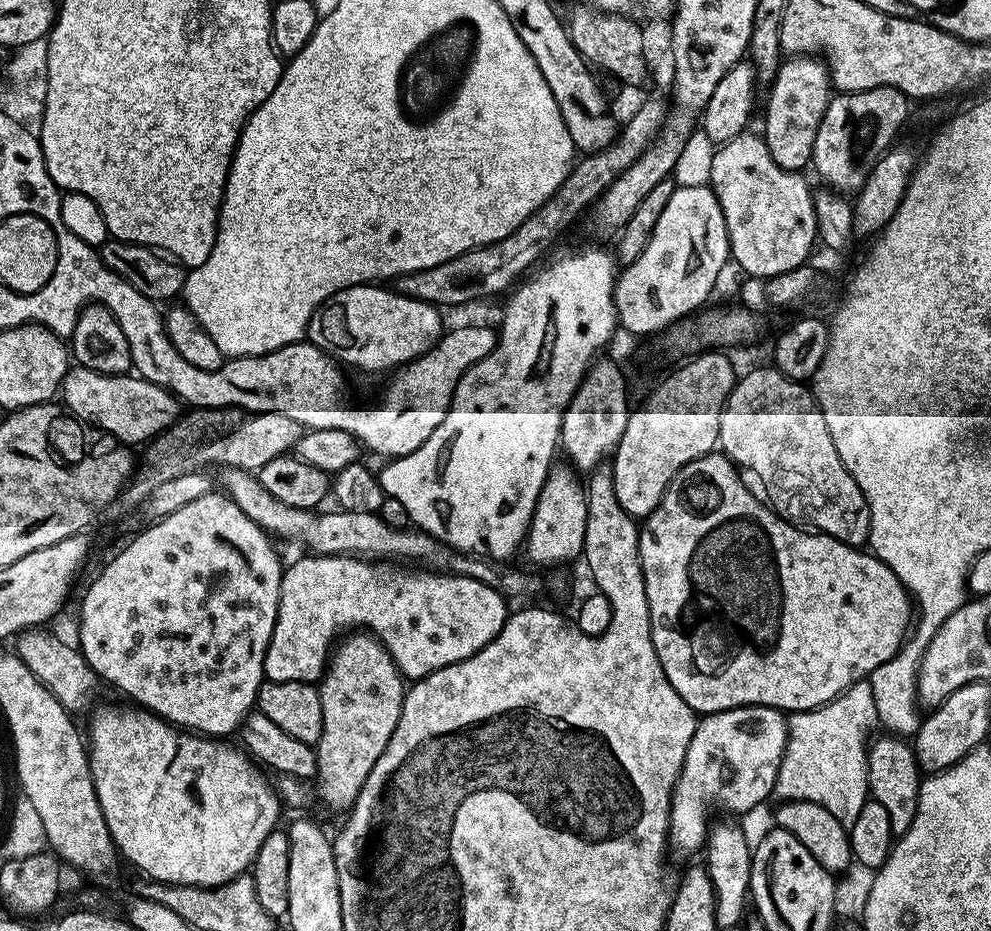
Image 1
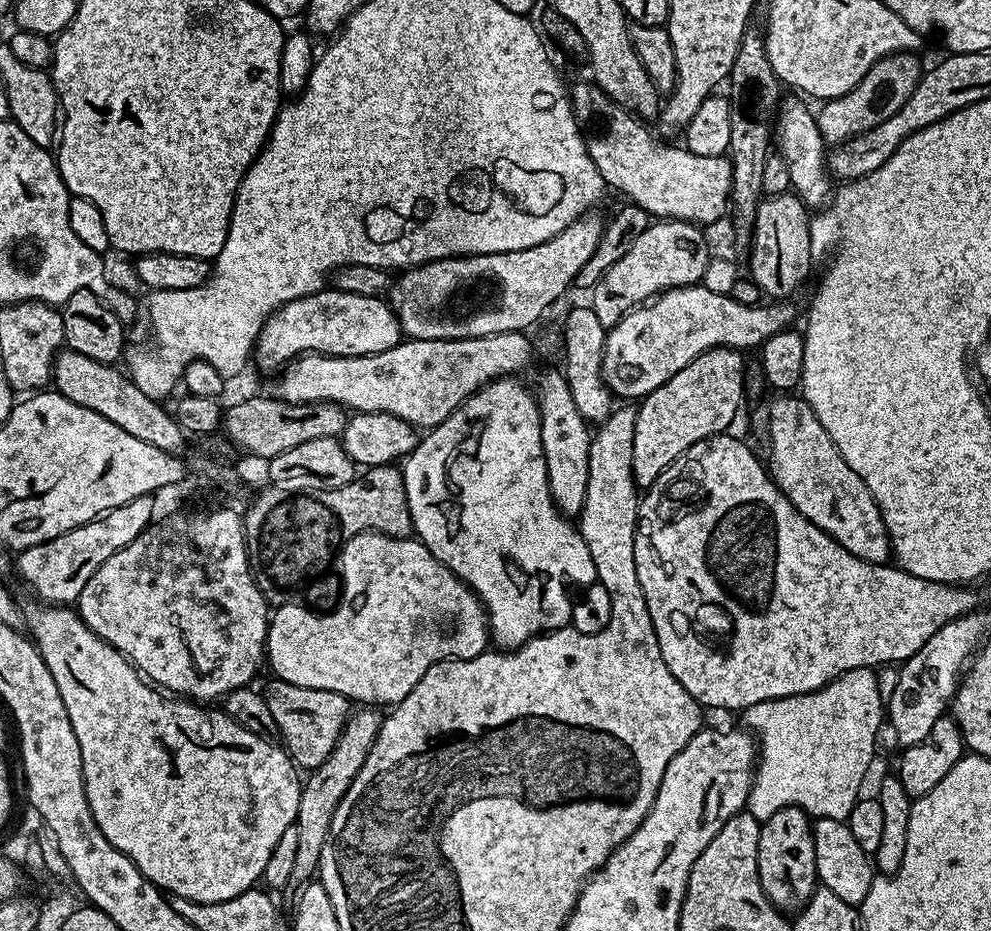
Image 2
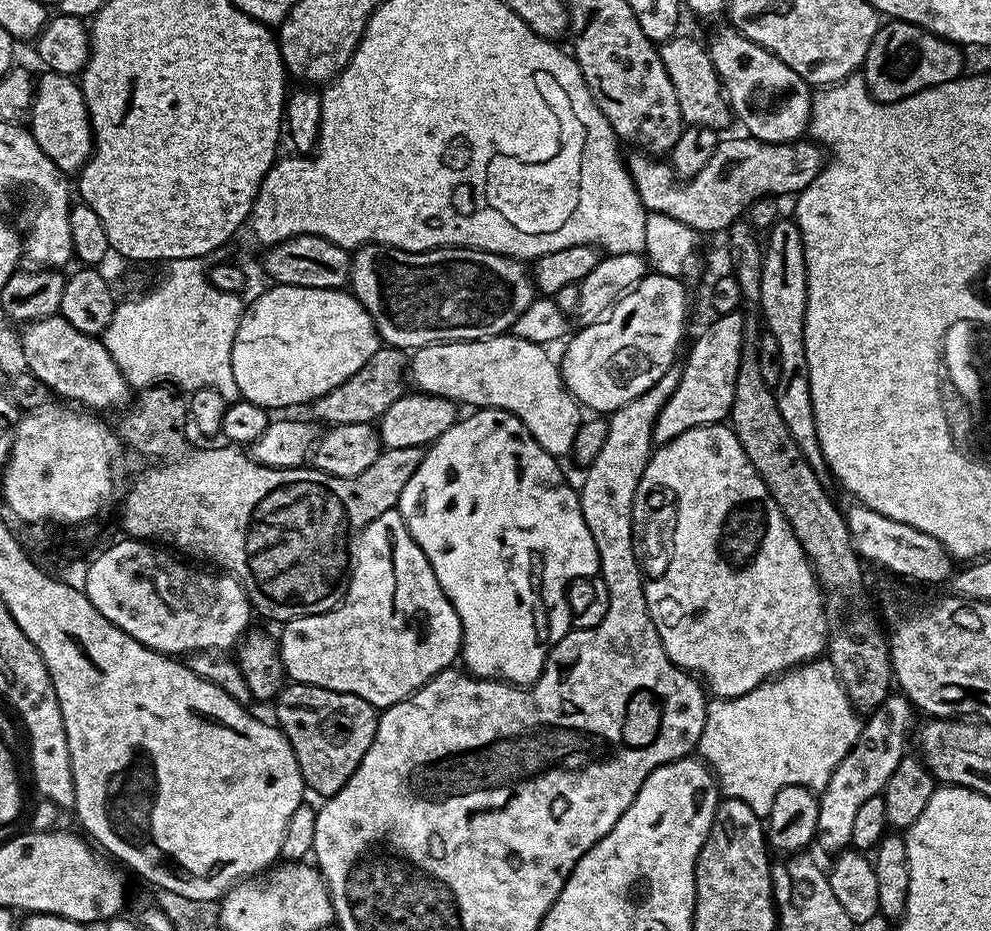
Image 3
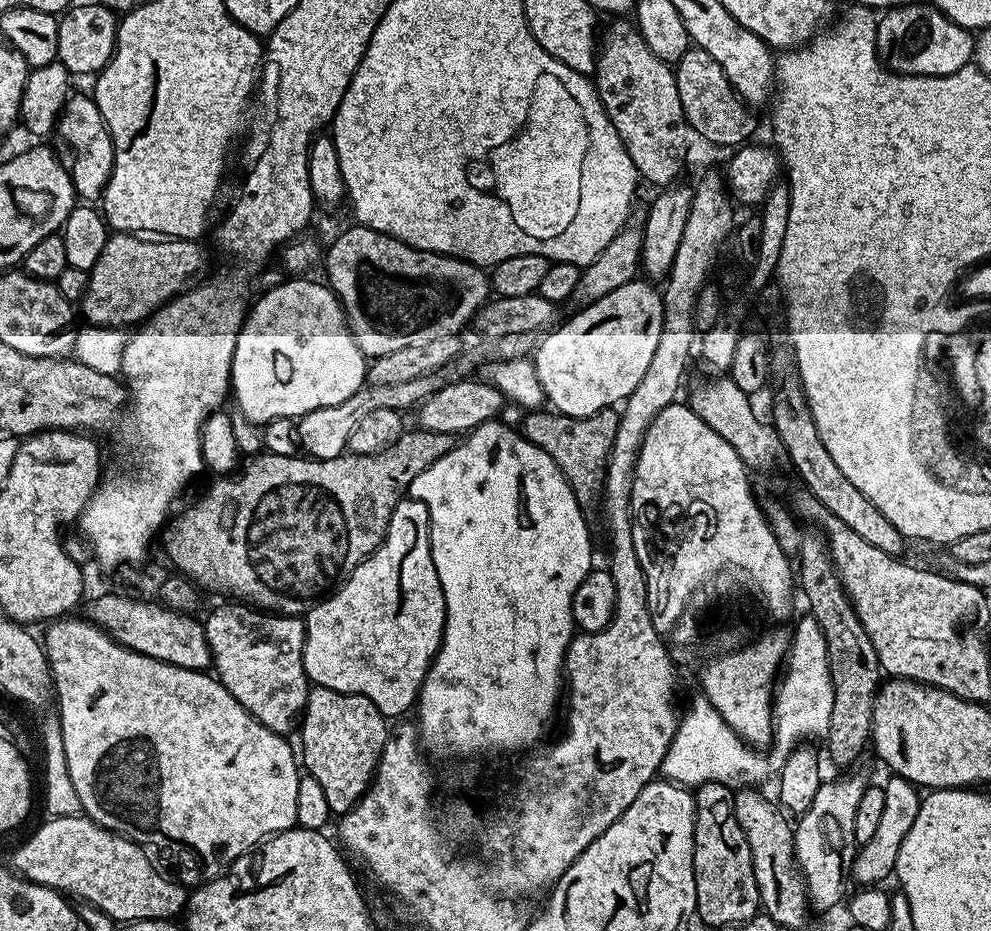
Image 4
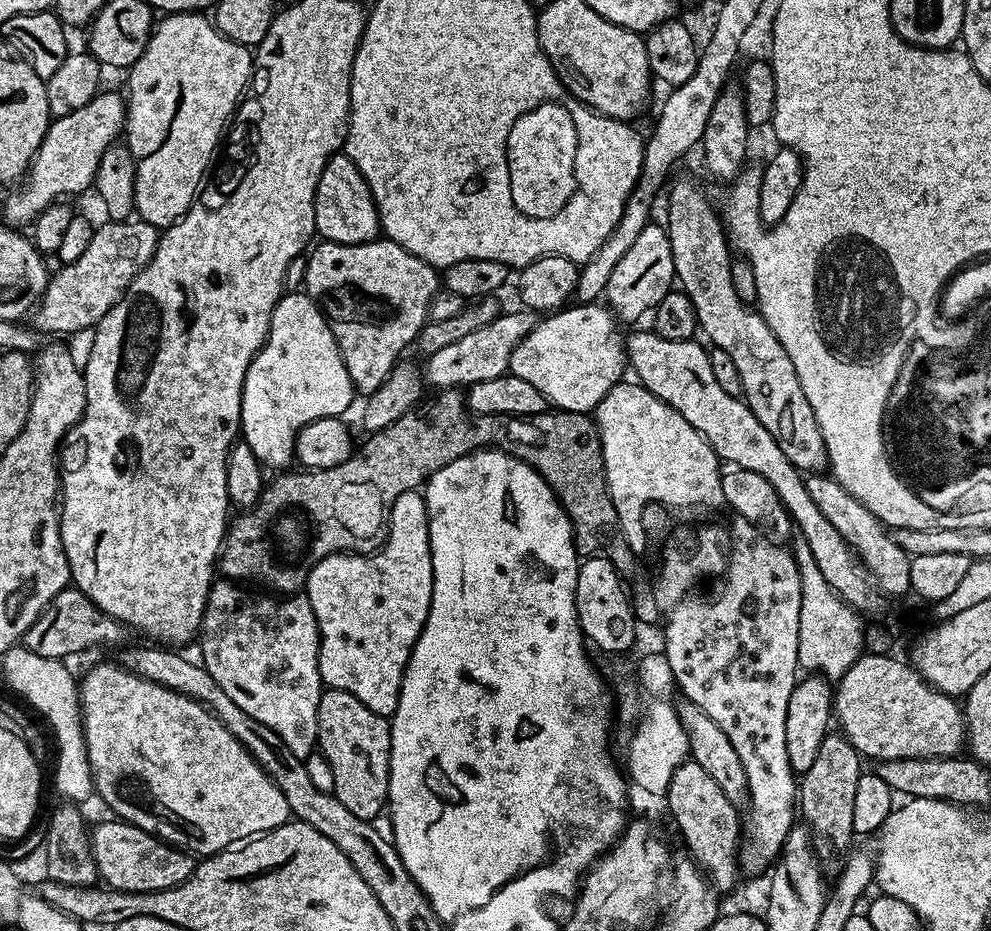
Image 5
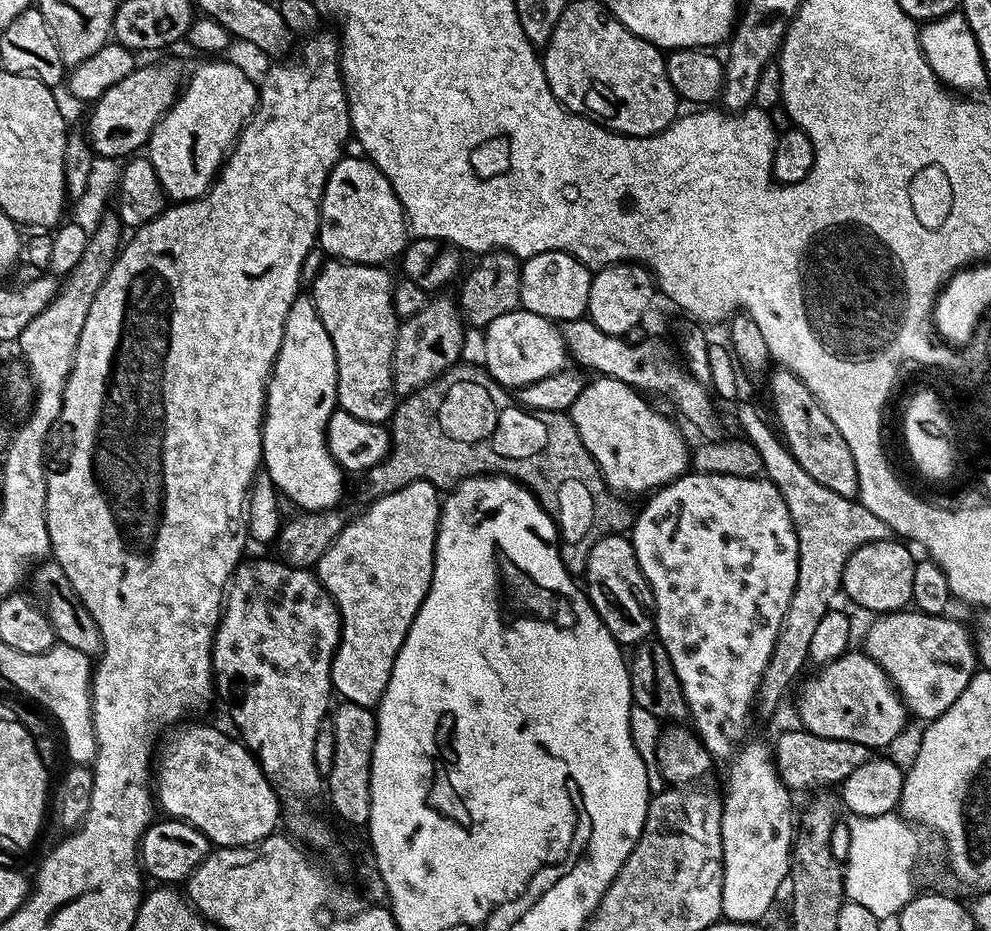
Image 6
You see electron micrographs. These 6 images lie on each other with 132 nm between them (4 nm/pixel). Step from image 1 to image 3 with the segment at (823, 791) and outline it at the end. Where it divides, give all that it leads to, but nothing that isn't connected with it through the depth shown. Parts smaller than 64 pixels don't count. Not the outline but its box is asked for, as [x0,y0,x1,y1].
[698,658,861,818]

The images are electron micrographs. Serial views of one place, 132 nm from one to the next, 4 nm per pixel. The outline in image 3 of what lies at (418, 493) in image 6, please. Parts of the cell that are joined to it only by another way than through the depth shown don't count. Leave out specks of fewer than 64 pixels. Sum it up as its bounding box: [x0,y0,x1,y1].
[280,510,462,710]

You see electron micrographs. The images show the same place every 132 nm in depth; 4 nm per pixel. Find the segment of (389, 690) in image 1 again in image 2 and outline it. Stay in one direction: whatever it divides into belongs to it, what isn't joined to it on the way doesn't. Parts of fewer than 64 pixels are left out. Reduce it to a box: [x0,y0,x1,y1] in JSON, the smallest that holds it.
[289,706,381,886]

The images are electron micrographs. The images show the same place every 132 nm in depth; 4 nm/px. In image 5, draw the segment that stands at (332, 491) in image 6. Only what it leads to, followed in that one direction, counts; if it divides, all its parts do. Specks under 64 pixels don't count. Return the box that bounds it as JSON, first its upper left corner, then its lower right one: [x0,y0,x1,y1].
[240,290,354,470]

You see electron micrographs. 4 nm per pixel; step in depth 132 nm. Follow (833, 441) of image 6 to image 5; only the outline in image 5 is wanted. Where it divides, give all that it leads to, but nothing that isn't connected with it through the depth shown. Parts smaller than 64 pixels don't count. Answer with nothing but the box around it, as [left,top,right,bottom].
[666,180,829,473]

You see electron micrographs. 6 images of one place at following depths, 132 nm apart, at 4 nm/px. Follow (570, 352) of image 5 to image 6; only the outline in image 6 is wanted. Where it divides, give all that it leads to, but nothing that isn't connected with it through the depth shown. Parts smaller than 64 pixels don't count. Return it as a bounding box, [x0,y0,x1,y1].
[483,310,570,390]

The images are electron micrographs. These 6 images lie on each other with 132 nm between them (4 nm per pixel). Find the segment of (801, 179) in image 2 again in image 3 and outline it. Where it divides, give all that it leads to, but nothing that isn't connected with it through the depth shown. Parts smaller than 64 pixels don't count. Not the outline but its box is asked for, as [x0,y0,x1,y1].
[710,26,813,144]

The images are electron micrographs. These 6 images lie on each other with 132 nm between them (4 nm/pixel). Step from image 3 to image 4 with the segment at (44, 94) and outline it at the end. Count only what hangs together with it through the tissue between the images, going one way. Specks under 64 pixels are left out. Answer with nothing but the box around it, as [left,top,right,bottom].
[58,95,114,202]

